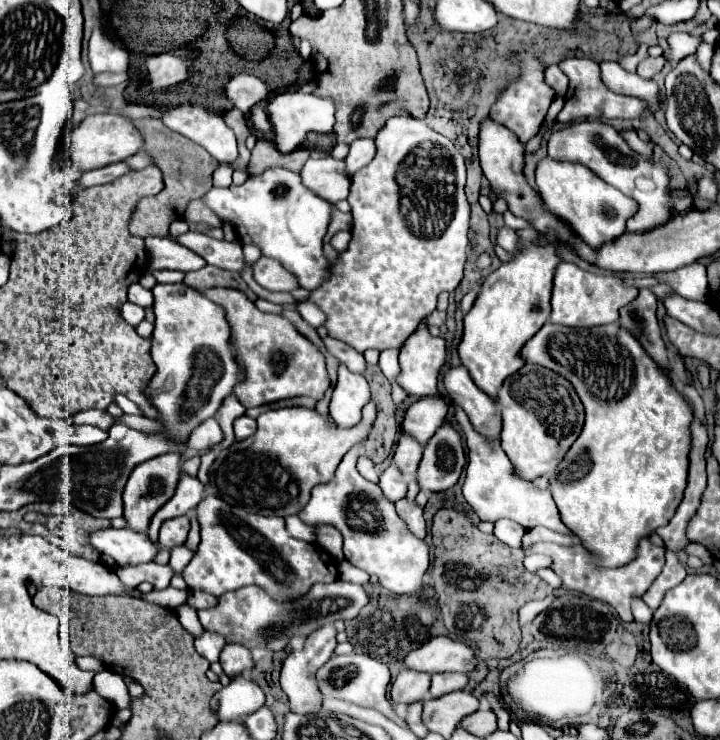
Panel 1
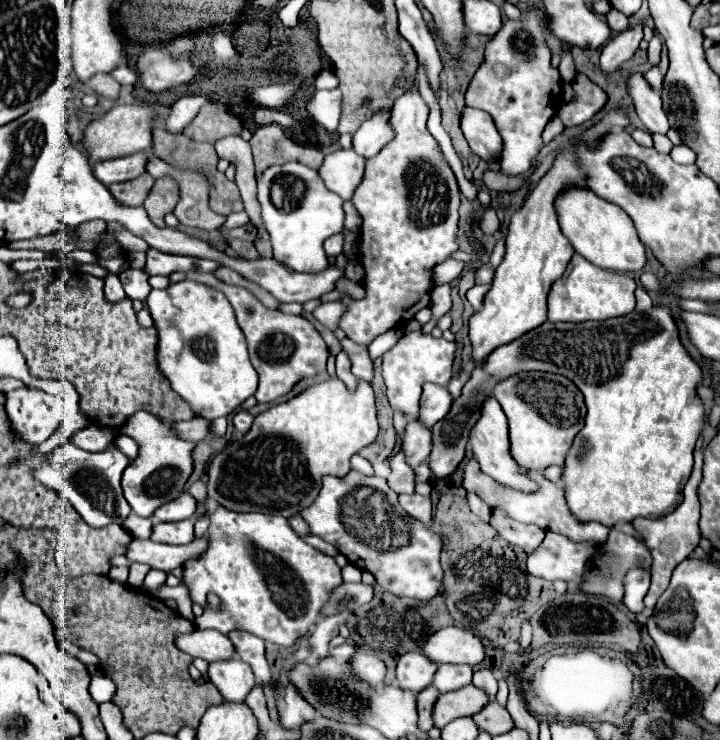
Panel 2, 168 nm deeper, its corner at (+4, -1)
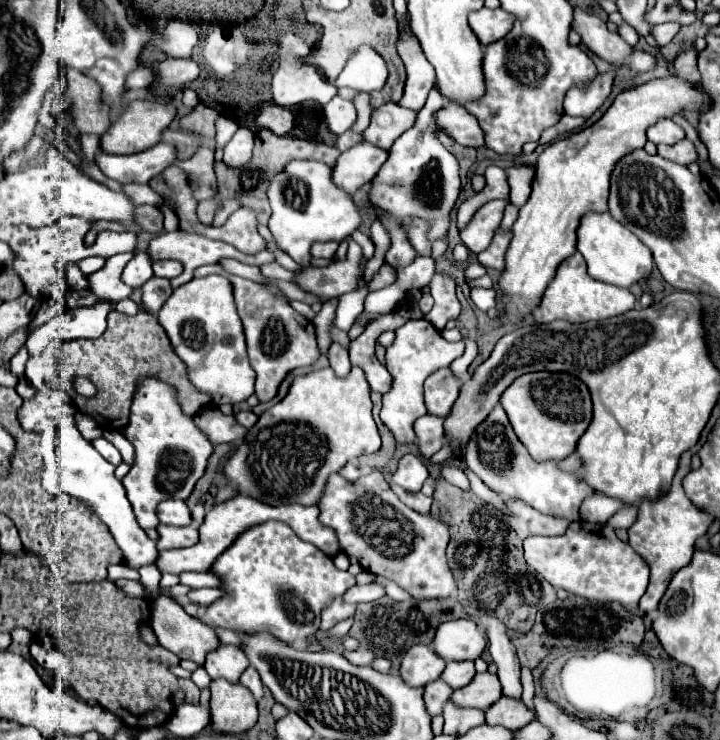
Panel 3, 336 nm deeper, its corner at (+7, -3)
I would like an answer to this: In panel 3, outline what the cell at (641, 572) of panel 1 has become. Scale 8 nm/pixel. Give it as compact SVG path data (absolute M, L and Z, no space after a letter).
M503 498L503 514L507 524L511 526L511 530L515 530L515 534L525 540L533 534L543 534L543 536L551 536L551 534L563 534L567 528L567 522L563 518L555 518L555 516L543 516L537 510L533 510L531 506L525 506L525 502L521 500L511 500L511 498Z

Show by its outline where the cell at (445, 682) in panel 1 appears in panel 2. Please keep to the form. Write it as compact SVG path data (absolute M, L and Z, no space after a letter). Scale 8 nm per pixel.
M442 664L434 676L434 686L444 694L458 688L464 688L472 682L472 668L458 664Z

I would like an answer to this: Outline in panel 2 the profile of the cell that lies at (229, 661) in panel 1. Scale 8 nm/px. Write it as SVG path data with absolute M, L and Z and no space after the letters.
M194 630L192 634L178 634L174 640L176 648L190 654L192 658L202 658L206 662L212 660L228 660L234 656L234 648L228 636L218 630Z

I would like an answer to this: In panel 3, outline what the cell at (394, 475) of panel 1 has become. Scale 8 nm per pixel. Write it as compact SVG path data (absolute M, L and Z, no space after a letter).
M405 454L399 460L397 472L391 474L391 484L397 484L407 492L419 492L427 476L429 472L427 472L427 466L421 462L421 458L415 454Z

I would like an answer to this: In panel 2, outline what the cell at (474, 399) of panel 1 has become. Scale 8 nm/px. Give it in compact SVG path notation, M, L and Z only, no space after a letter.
M492 396L484 402L484 408L482 408L482 416L480 420L476 422L476 426L472 428L470 432L470 446L472 446L472 452L476 456L476 460L480 462L480 468L484 474L488 474L490 478L494 478L496 482L508 486L508 488L514 488L514 490L520 490L520 492L536 492L538 490L538 484L528 478L528 470L518 466L518 462L512 458L510 454L510 436L508 436L508 422L506 422L506 416L498 404L498 400Z

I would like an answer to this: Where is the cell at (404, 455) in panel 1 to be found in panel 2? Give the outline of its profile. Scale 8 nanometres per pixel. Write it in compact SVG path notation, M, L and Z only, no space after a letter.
M418 420L408 422L406 426L406 436L402 442L402 450L406 452L408 464L416 468L420 462L428 460L430 450L432 450L432 432L430 428L422 426Z

